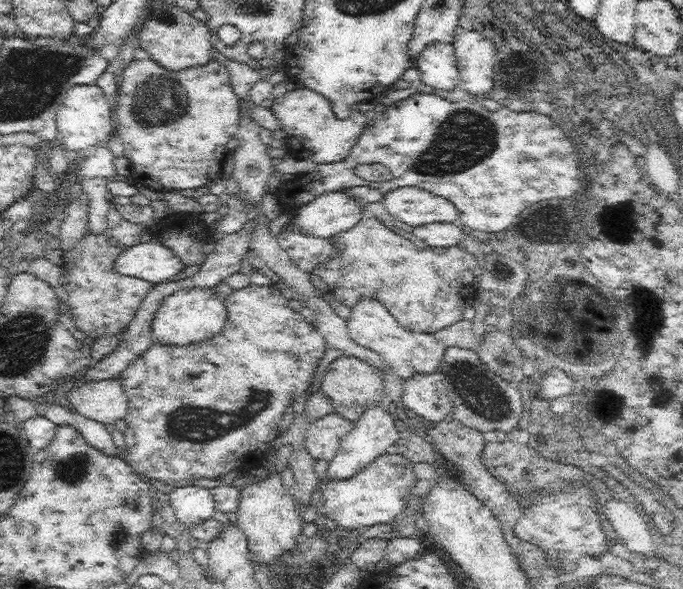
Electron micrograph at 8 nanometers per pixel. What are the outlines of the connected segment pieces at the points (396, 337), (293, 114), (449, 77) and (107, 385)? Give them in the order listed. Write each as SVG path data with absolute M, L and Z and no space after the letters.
M362 300L351 308L350 316L345 319L351 339L377 352L386 362L388 371L399 382L416 373L438 371L447 349L434 335L426 332L412 332L398 324L379 300Z
M306 87L288 91L276 99L273 105L273 114L280 122L280 125L282 125L281 128L288 134L286 141L292 156L300 160L311 158L317 163L331 163L344 160L348 156L352 146L354 146L354 144L358 142L358 138L362 136L366 128L365 125L367 124L366 116L364 116L360 110L356 110L356 108L351 111L351 114L344 121L339 120L334 115L332 105L330 105L328 99Z
M436 42L428 45L415 61L421 81L440 90L452 90L460 83L460 75L451 44Z
M120 375L78 384L67 393L67 399L71 409L104 424L124 419L129 408Z

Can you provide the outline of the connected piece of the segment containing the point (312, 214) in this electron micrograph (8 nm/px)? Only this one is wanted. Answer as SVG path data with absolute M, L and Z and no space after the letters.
M345 189L336 192L324 192L316 196L310 203L306 203L295 211L294 218L289 222L293 230L299 230L306 236L318 238L331 238L352 228L365 215L362 206L357 204L355 198L348 196Z

